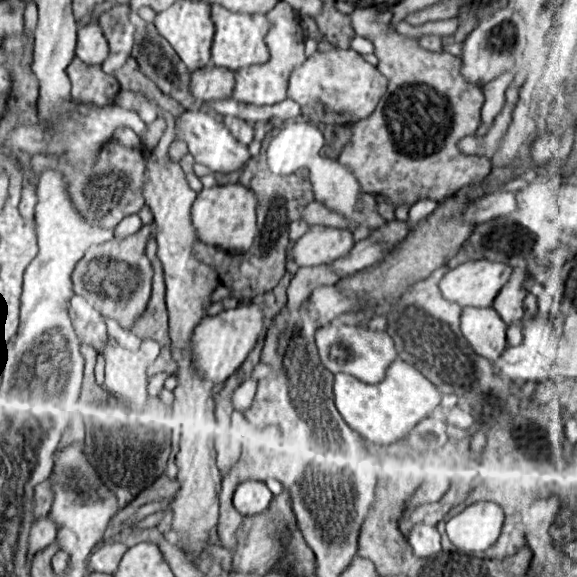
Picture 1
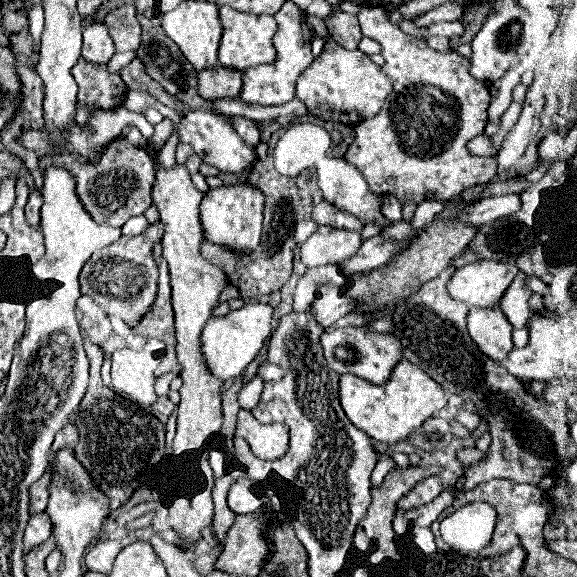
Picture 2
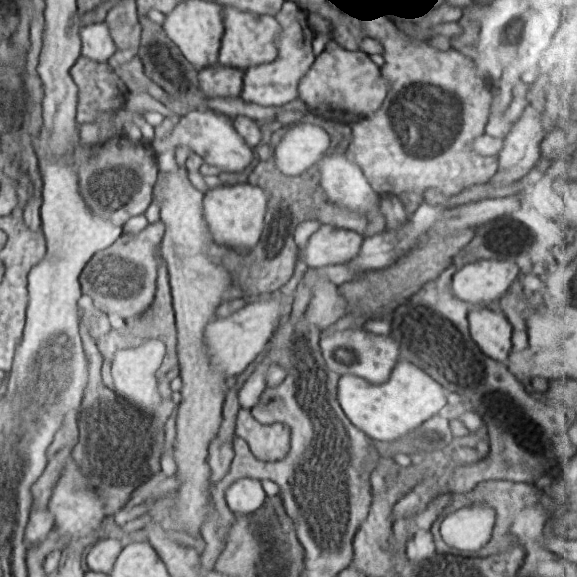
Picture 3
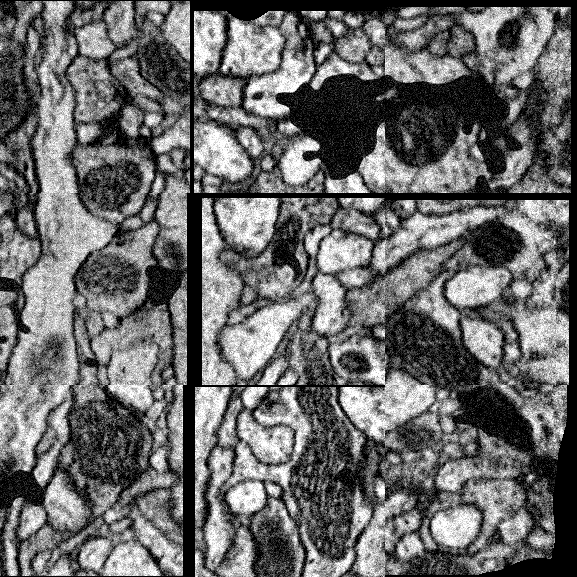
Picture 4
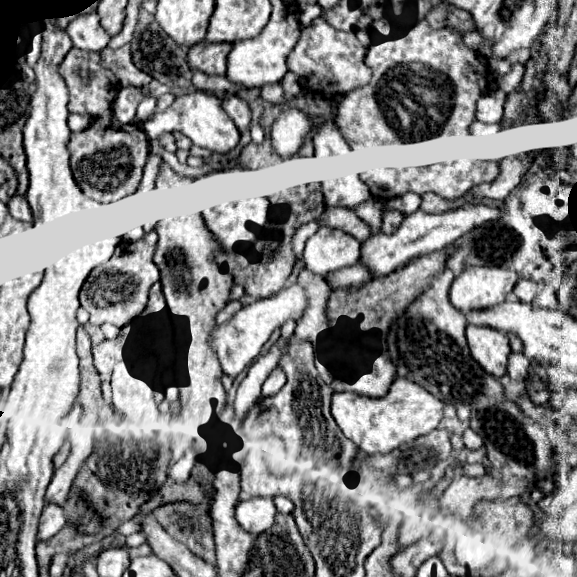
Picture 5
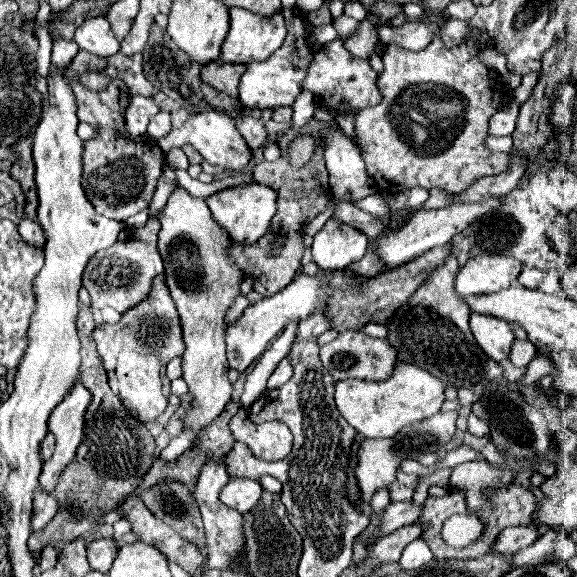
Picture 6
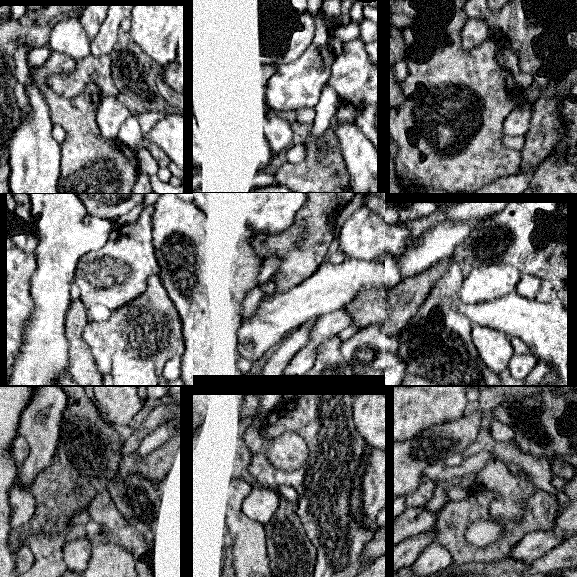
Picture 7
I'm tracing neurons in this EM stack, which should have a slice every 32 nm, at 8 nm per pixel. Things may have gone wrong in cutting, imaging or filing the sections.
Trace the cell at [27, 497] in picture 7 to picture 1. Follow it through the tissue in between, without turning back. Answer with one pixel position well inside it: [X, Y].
[43, 534]

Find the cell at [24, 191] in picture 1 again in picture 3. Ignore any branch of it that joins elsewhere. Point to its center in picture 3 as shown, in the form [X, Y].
[32, 212]

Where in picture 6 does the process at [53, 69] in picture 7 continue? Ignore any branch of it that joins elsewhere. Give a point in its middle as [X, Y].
[120, 173]

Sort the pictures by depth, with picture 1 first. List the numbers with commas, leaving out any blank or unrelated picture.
1, 2, 3, 4, 5, 6, 7

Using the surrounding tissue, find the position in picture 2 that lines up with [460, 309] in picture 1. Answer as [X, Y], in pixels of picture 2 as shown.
[466, 310]

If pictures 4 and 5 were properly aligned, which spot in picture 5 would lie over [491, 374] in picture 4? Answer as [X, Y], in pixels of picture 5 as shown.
[496, 382]

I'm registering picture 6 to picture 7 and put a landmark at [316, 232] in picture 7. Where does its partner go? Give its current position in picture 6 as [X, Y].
[291, 241]

